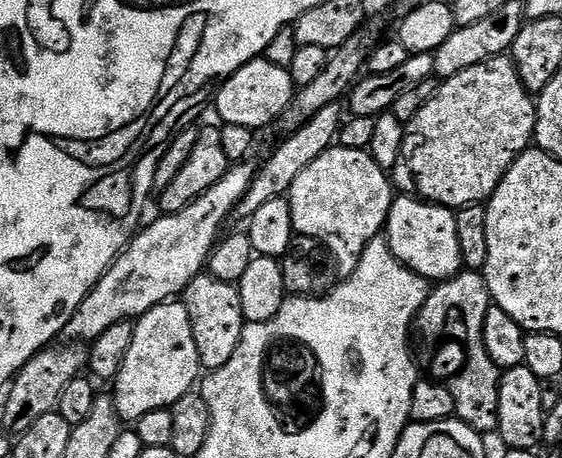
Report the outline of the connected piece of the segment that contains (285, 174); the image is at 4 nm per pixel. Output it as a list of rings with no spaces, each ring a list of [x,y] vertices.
[[[336,104],[316,111],[316,115],[312,115],[312,119],[308,119],[308,123],[304,123],[295,133],[291,133],[285,138],[286,142],[267,161],[266,166],[255,174],[253,183],[248,187],[244,199],[238,205],[237,216],[248,219],[256,211],[260,211],[260,207],[264,207],[264,203],[269,203],[271,199],[277,197],[286,197],[289,194],[292,183],[296,183],[296,175],[300,175],[300,171],[304,171],[304,167],[308,167],[308,163],[320,159],[320,155],[324,155],[324,151],[331,149],[337,142],[338,130],[344,124],[342,109],[341,104]]]

